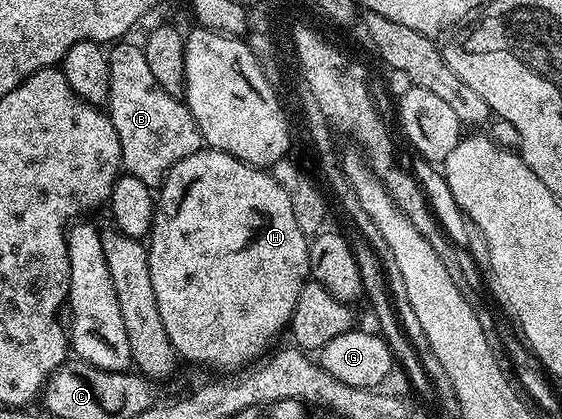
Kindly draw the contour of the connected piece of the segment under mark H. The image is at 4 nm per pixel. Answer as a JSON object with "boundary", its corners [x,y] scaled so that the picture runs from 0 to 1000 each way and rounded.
{"boundary":[[[361,351],[326,384],[317,384],[301,408],[278,470],[272,537],[262,568],[265,649],[270,690],[278,695],[279,737],[292,768],[294,792],[311,840],[338,862],[349,862],[400,888],[429,883],[461,859],[480,831],[495,795],[505,790],[520,759],[530,704],[550,668],[550,568],[539,556],[520,511],[512,461],[505,458],[488,418],[468,401],[431,387],[395,358]]]}

